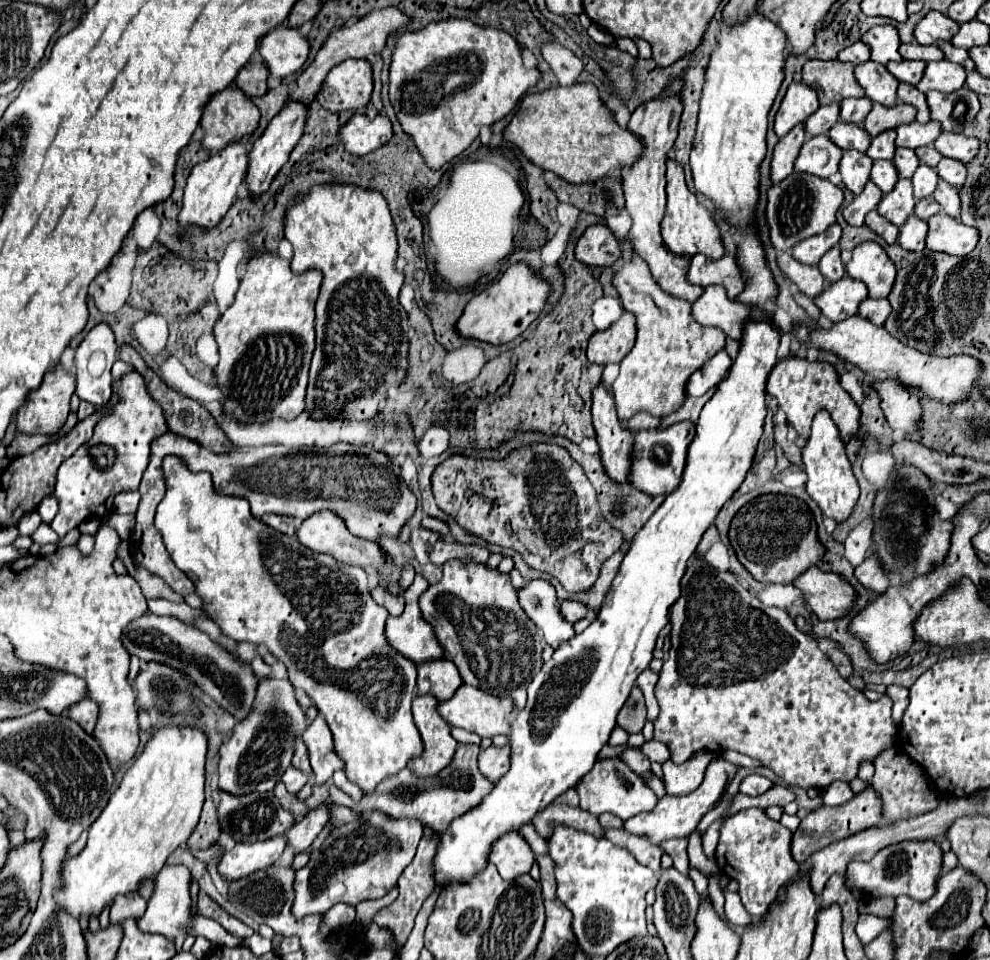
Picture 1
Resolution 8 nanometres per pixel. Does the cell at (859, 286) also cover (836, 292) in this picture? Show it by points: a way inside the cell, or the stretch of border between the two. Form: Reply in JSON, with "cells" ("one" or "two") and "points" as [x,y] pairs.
{"cells":"one","points":[[847,285]]}

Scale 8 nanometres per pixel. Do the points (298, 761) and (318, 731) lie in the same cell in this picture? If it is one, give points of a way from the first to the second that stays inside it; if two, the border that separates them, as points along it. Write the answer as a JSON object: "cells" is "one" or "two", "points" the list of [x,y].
{"cells":"two","points":[[301,739],[302,742],[306,745],[306,748],[309,752],[312,773]]}

